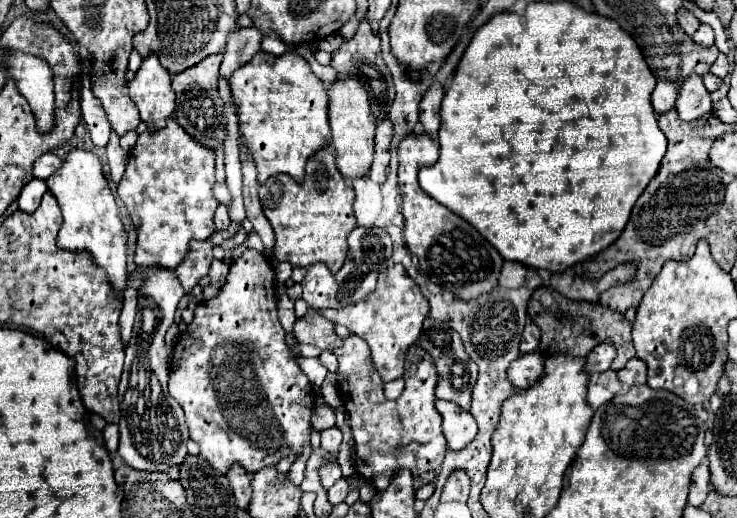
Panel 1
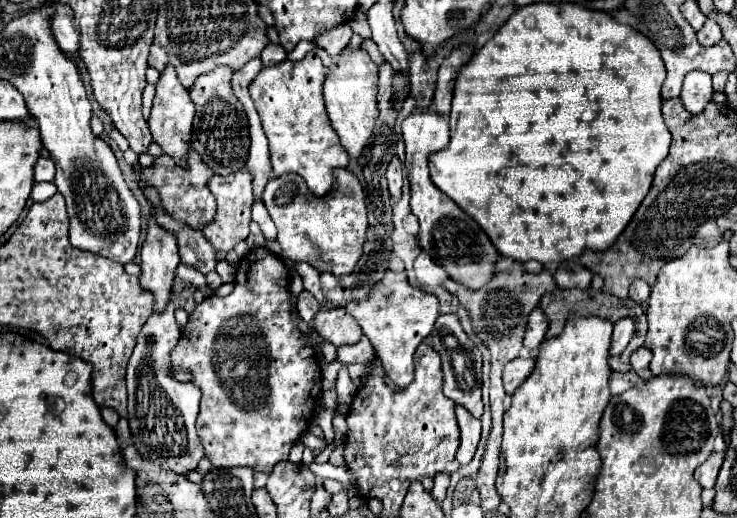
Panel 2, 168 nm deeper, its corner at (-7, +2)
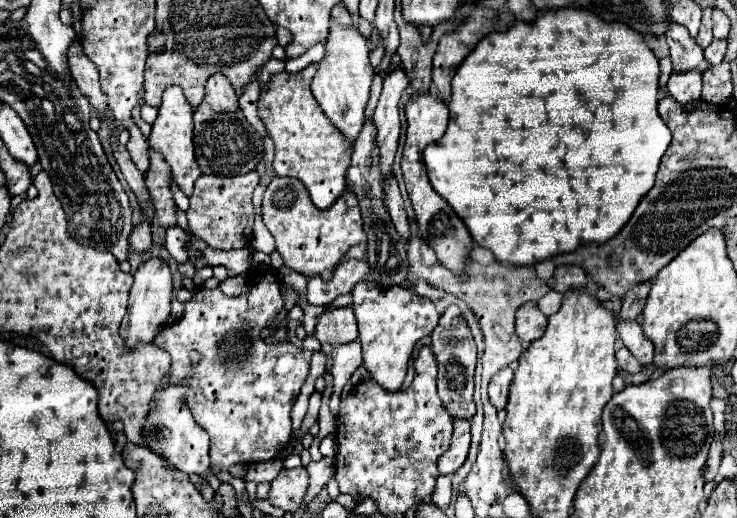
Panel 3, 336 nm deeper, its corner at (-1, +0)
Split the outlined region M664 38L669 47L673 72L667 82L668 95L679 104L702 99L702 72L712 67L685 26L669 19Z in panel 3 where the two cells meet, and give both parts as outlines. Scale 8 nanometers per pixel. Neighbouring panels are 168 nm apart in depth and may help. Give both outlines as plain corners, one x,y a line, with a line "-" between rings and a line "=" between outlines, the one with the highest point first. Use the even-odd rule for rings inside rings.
669,19
668,28
663,36
667,40
674,72
696,70
702,73
712,67
705,58
704,49
701,49
694,38
691,38
687,28
682,24
=
696,70
672,72
667,82
668,95
679,104
688,104
702,99
702,73

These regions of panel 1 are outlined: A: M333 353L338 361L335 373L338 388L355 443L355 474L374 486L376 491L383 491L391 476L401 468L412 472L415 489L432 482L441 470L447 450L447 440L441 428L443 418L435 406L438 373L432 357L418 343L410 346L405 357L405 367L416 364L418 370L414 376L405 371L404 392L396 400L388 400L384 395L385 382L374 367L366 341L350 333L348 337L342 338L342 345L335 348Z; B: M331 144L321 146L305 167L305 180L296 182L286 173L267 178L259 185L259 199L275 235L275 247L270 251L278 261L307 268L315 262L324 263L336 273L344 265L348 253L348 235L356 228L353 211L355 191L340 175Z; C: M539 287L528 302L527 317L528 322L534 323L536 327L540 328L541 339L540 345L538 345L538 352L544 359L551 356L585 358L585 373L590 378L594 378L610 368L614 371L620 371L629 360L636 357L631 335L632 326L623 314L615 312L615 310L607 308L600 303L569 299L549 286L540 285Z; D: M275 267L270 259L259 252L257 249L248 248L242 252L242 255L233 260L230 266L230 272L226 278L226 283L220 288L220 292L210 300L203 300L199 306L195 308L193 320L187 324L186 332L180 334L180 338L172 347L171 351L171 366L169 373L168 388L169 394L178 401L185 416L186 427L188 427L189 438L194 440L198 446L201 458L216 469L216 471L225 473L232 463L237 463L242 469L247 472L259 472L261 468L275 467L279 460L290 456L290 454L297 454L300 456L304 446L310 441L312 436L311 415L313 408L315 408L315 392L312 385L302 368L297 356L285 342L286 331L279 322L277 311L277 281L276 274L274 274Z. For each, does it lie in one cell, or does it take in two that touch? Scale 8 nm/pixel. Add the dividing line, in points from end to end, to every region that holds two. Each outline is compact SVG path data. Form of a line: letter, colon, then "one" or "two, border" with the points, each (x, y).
A: one
B: one
C: two, border (585, 357), (598, 343), (608, 342), (615, 350), (611, 367)
D: one

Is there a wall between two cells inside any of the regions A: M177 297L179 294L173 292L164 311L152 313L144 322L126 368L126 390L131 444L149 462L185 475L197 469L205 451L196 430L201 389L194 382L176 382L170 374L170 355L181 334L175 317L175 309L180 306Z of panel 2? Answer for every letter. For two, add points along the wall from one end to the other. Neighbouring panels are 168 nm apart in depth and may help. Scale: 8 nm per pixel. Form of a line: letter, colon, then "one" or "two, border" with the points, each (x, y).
A: one

